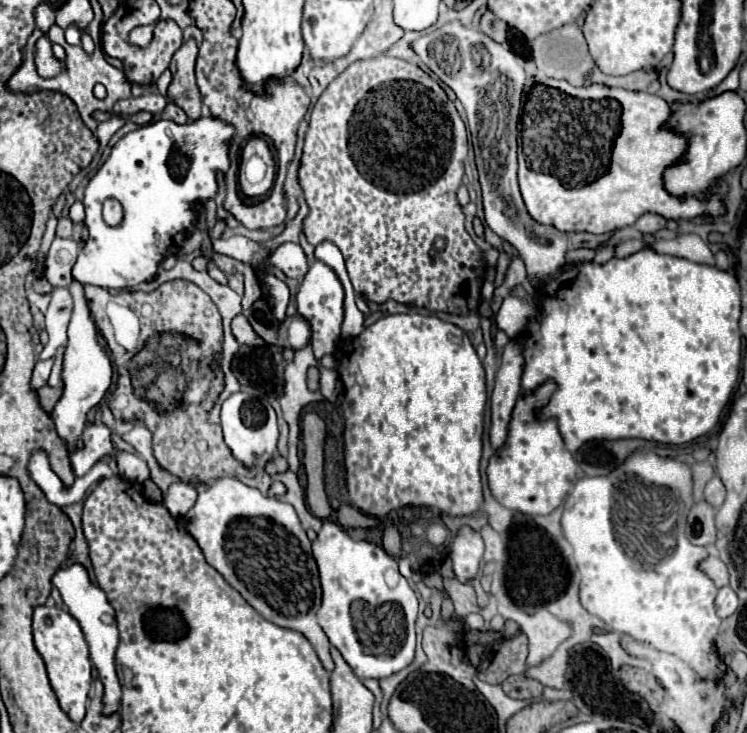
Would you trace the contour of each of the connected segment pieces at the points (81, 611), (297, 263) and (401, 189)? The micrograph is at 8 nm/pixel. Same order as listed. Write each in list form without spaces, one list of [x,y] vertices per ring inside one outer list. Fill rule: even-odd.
[[[78,563],[58,569],[54,579],[52,579],[52,583],[60,591],[60,597],[62,597],[64,605],[68,607],[68,613],[80,623],[82,633],[86,637],[86,643],[90,647],[90,661],[94,663],[94,667],[98,671],[98,677],[100,677],[100,681],[104,685],[104,697],[102,697],[104,709],[102,709],[102,713],[104,715],[118,713],[120,711],[122,693],[120,693],[120,683],[118,683],[118,677],[116,677],[114,653],[118,649],[120,639],[118,639],[118,627],[116,627],[116,619],[114,619],[114,609],[110,607],[104,591],[98,585],[92,585],[92,581],[88,579],[86,569],[82,565],[78,565]]]
[[[282,243],[276,249],[272,249],[266,255],[256,257],[252,261],[252,269],[256,273],[260,273],[262,269],[268,273],[272,267],[280,269],[286,277],[302,279],[306,275],[306,271],[308,271],[308,259],[306,259],[306,255],[304,255],[300,245],[296,245],[296,243]]]
[[[388,55],[354,61],[326,87],[310,115],[298,169],[300,187],[308,203],[302,233],[310,245],[322,241],[338,245],[354,291],[366,301],[380,305],[392,299],[418,309],[466,315],[478,309],[484,279],[482,251],[466,233],[464,213],[456,199],[466,153],[464,121],[444,89],[428,73],[414,63]]]

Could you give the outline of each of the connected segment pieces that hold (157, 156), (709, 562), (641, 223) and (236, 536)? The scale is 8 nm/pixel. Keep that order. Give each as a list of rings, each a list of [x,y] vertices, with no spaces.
[[[214,115],[200,117],[196,121],[188,121],[184,125],[174,121],[152,121],[142,125],[140,129],[122,137],[112,149],[116,149],[114,157],[120,157],[120,171],[118,171],[118,191],[112,195],[124,207],[124,221],[108,229],[102,239],[88,239],[80,253],[78,261],[72,269],[76,281],[84,285],[98,285],[104,289],[132,289],[134,285],[148,281],[156,275],[160,261],[168,255],[170,249],[182,245],[188,233],[196,229],[198,223],[198,209],[204,201],[214,199],[218,193],[216,173],[226,173],[230,167],[230,141],[234,135],[234,127]]]
[[[710,553],[704,561],[700,561],[698,567],[700,567],[700,571],[704,571],[716,583],[716,587],[728,585],[728,571],[726,571],[726,565],[718,559],[718,555]]]
[[[648,213],[648,215],[642,215],[642,217],[636,221],[634,227],[636,227],[640,233],[656,233],[656,231],[664,229],[664,225],[666,225],[666,219],[662,219],[660,215]]]
[[[222,477],[210,483],[208,489],[198,493],[196,505],[188,511],[188,533],[198,541],[206,561],[268,621],[278,627],[300,631],[316,649],[326,671],[334,669],[334,661],[330,657],[330,641],[322,627],[316,621],[316,611],[320,609],[322,589],[318,579],[316,561],[312,557],[310,539],[300,525],[300,519],[290,507],[276,497],[262,495],[258,489],[244,485],[236,477]]]

